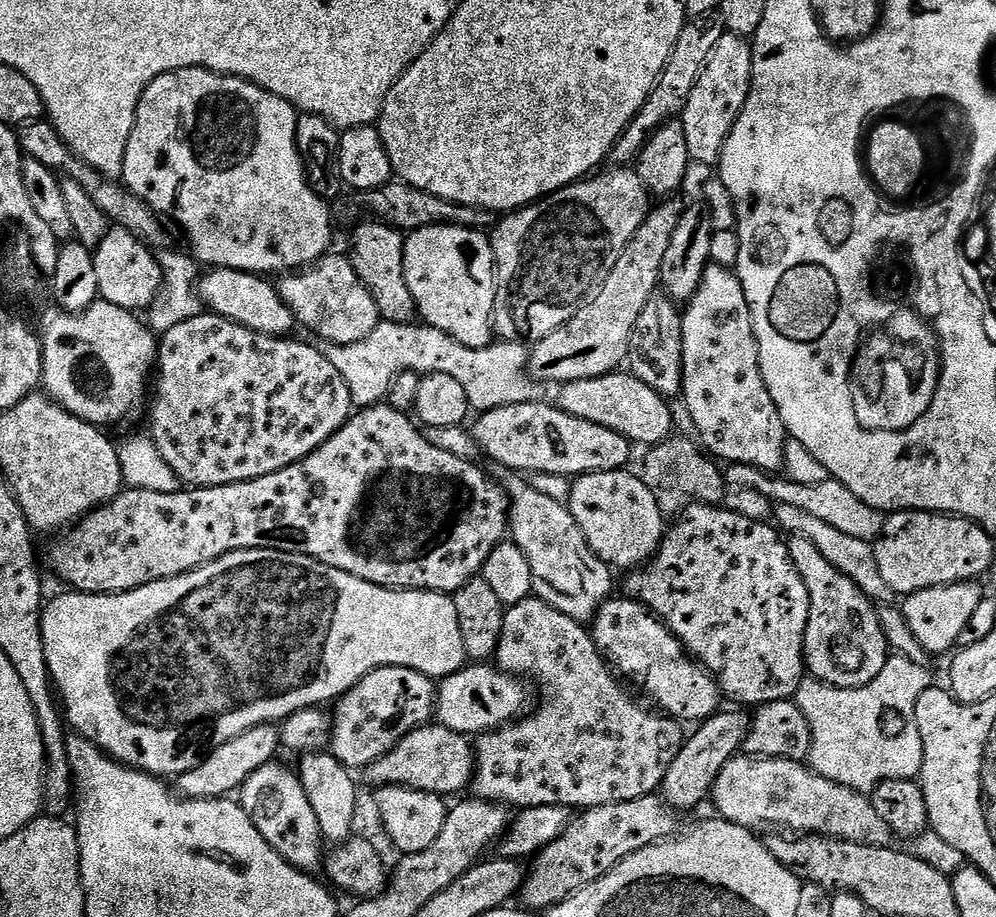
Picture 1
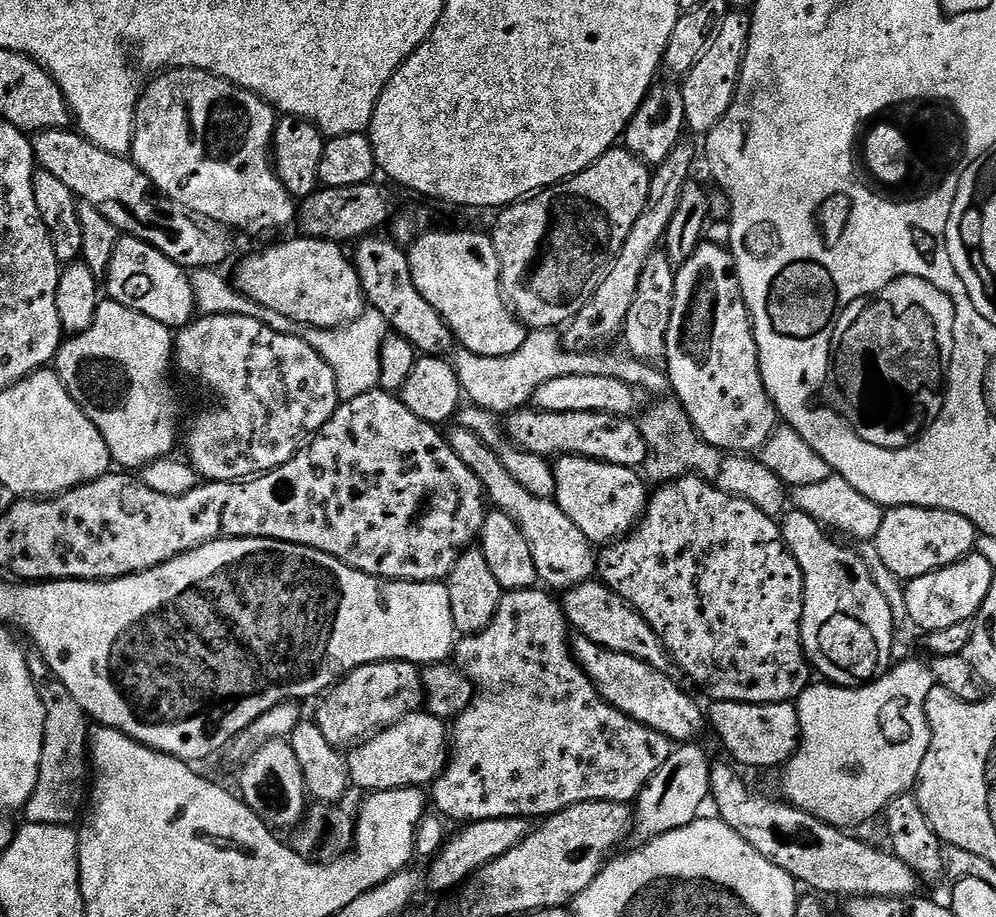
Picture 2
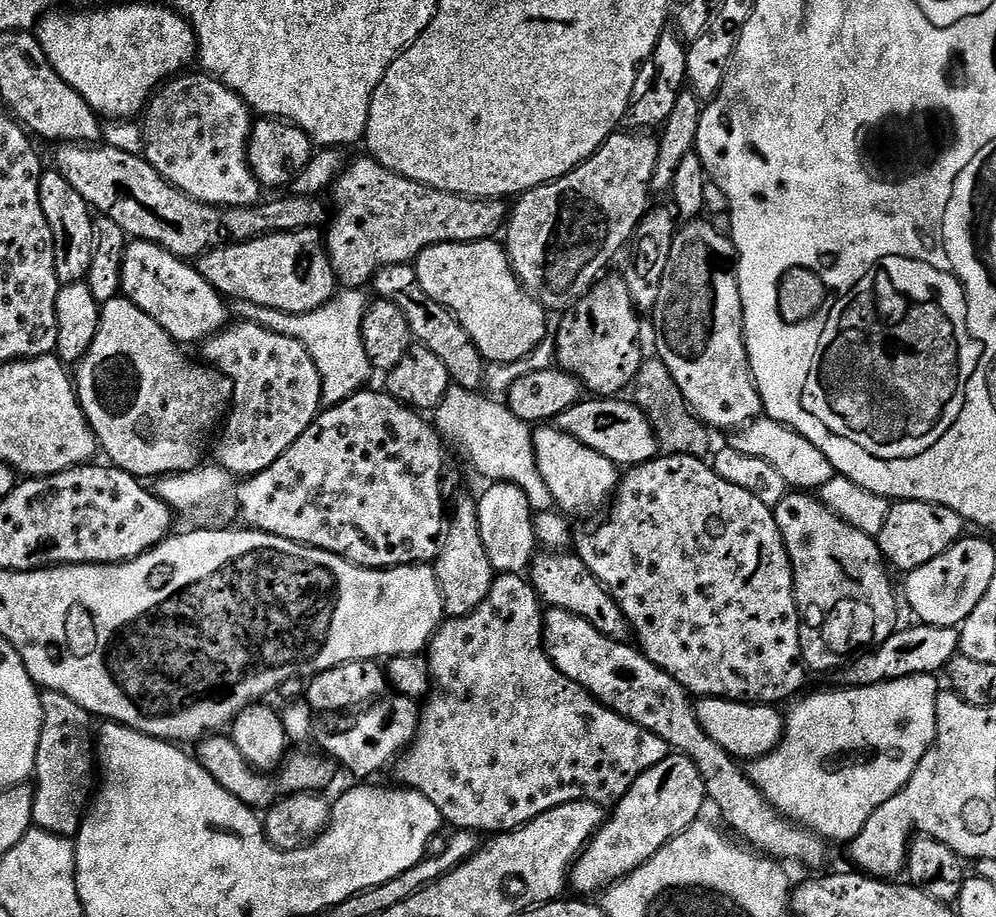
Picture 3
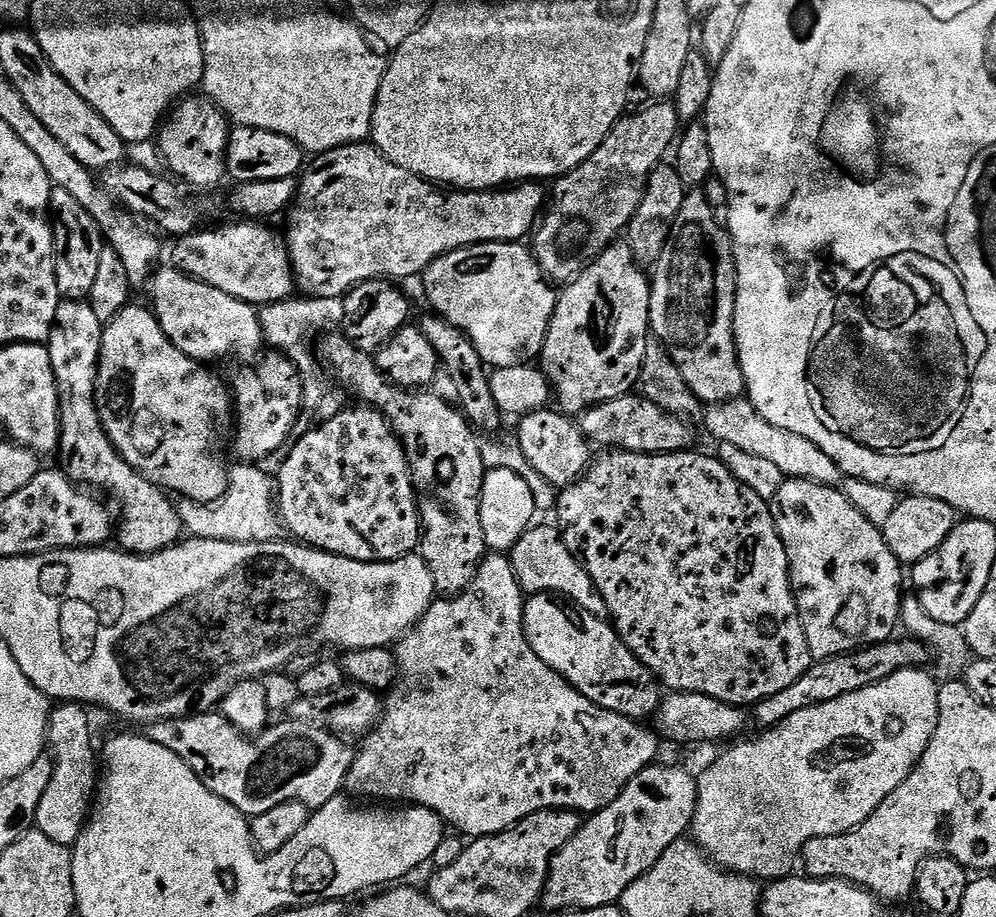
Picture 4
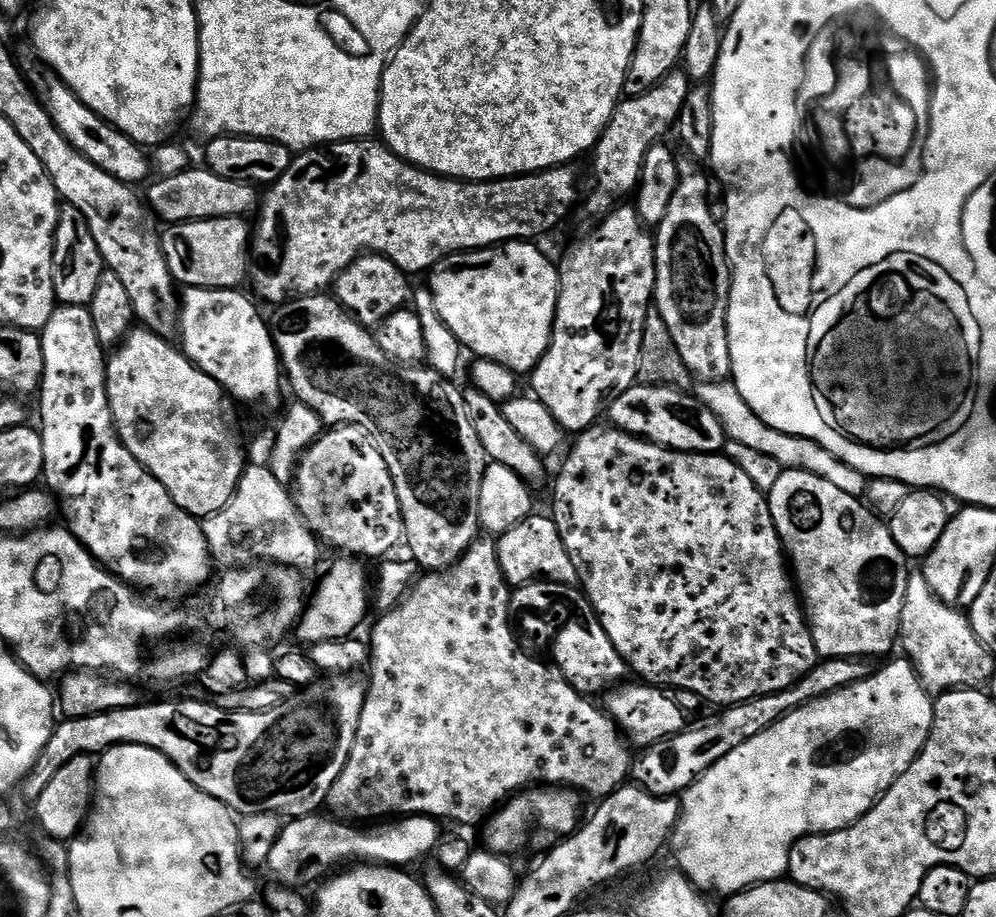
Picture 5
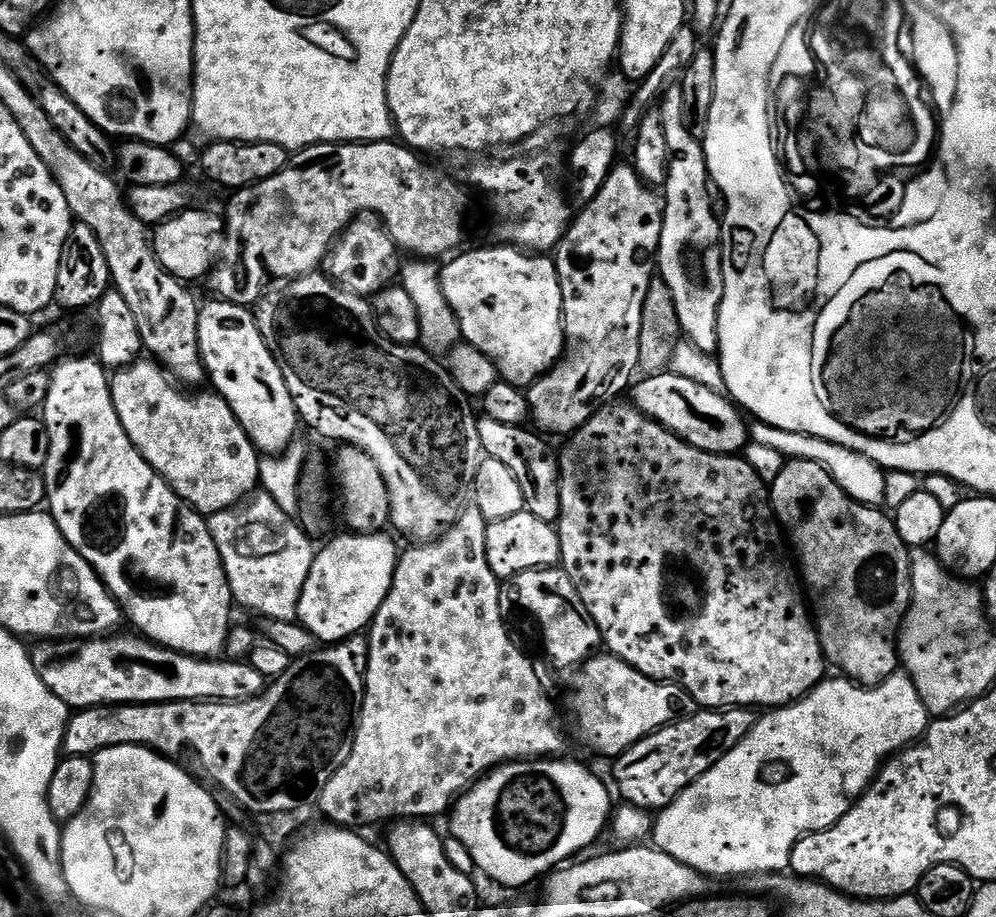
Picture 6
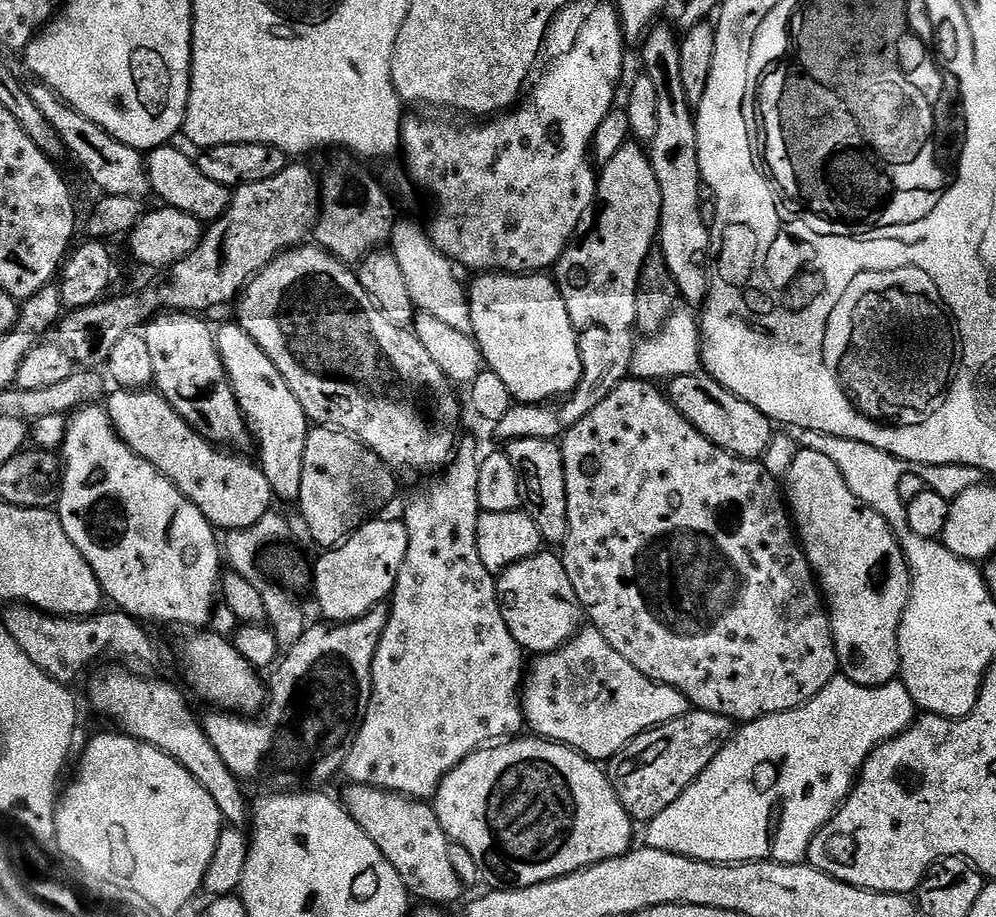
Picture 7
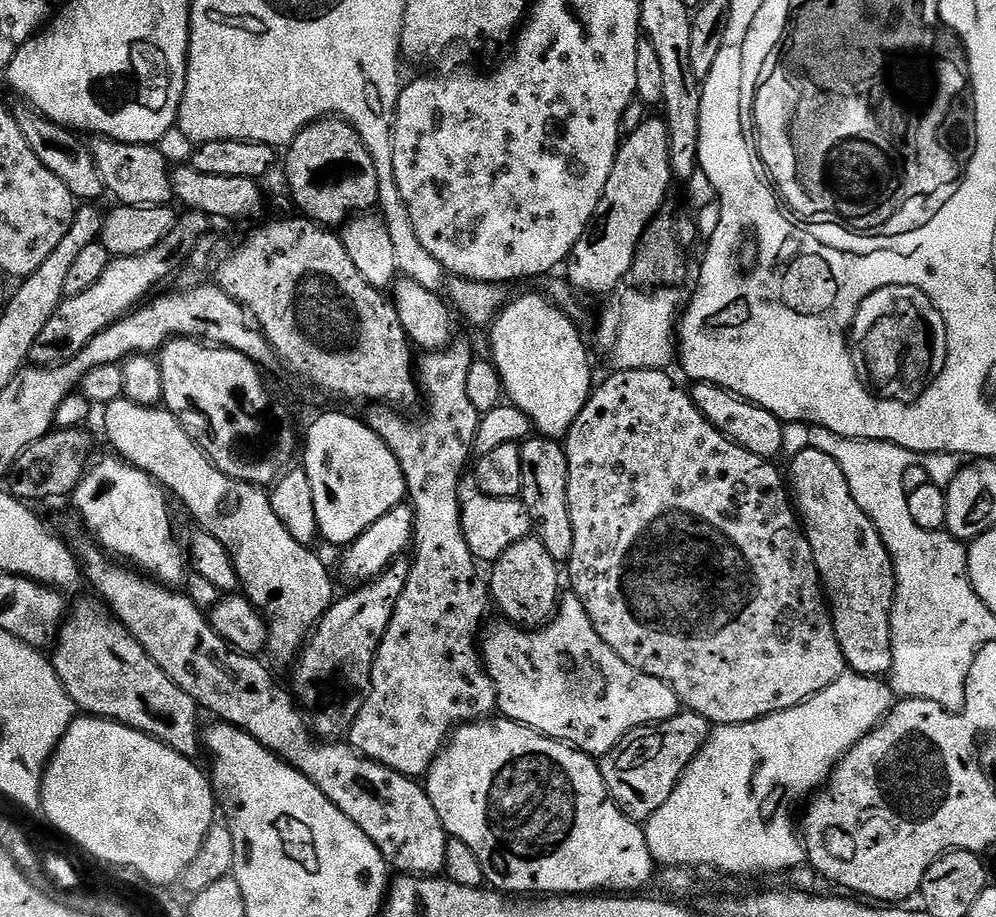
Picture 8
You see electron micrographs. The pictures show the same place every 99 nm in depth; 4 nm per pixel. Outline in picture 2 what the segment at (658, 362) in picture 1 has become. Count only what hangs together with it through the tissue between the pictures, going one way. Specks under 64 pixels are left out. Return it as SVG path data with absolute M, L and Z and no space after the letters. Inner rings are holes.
M658 250L646 262L646 270L642 270L642 278L638 282L638 290L634 294L634 302L630 306L630 314L626 316L622 333L623 347L631 356L639 360L660 362L664 360L666 336L670 326L670 318L674 310L674 286L676 285L676 268L668 253Z

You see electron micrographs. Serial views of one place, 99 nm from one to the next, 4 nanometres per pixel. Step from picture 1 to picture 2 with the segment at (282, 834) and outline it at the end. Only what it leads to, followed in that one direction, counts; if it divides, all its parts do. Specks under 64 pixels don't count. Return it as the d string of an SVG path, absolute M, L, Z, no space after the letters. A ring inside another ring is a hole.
M287 739L266 741L260 749L243 761L242 766L244 769L240 772L238 792L244 804L250 806L250 810L254 810L254 814L258 814L258 818L262 818L264 823L273 829L295 829L296 825L303 820L306 811L306 803L304 804L306 789L302 778L302 766L298 766L298 758L294 754L291 743Z

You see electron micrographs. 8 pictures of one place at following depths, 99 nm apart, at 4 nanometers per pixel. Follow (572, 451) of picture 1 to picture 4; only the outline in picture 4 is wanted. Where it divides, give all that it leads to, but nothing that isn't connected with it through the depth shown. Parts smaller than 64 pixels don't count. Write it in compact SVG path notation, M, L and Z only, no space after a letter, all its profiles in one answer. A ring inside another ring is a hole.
M639 394L614 398L610 402L589 408L579 417L578 423L586 439L593 445L601 444L601 449L604 450L645 452L659 456L661 452L687 452L696 440L687 419L671 416Z

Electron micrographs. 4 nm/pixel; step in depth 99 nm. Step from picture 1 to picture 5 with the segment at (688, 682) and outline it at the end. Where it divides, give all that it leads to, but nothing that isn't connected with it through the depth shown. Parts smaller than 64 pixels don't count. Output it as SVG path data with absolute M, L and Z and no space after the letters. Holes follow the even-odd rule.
M530 515L518 522L518 526L499 533L496 549L498 566L502 566L504 581L510 586L533 584L535 580L549 580L555 584L577 583L574 562L562 542L562 534L558 534L558 526L553 522L551 515Z

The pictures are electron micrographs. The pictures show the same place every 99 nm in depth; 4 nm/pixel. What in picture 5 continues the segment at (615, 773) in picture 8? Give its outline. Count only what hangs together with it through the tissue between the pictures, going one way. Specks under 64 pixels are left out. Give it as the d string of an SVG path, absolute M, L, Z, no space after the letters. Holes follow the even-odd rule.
M834 656L821 659L801 680L794 682L794 686L778 690L769 696L756 696L744 704L725 707L721 711L724 713L717 720L712 720L709 724L689 726L677 736L668 736L643 749L632 765L631 779L653 796L675 797L683 793L684 789L691 786L706 770L710 770L714 762L730 754L734 746L742 746L742 742L754 738L754 734L762 734L762 730L774 726L774 722L786 718L786 714L870 678L874 671L872 664L871 659L862 656Z

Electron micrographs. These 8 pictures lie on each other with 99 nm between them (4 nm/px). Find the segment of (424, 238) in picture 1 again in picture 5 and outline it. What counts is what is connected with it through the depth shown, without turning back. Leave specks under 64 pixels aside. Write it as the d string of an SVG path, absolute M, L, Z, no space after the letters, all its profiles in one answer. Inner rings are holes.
M513 242L495 248L478 248L474 252L458 252L455 256L445 256L430 272L434 306L460 345L467 351L469 348L473 357L493 360L517 374L531 374L546 354L560 297L559 267L551 264L547 254L536 247L532 242Z

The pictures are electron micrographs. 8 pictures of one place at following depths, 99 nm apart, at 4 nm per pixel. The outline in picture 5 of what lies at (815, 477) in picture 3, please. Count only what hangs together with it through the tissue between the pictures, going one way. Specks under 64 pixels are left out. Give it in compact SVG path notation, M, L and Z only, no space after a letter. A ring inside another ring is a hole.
M706 380L697 383L694 388L694 394L722 422L724 434L728 440L741 443L753 450L758 450L761 454L766 454L769 458L774 458L775 462L781 464L784 470L789 468L801 468L810 474L818 474L818 478L826 478L826 482L838 486L838 490L846 490L846 494L860 498L866 492L866 478L858 470L846 466L834 454L830 454L822 446L818 446L814 441L807 440L801 436L791 436L782 434L782 430L774 430L774 426L766 426L750 406L746 406L746 398L738 394L736 385L731 382L721 382L719 380Z

